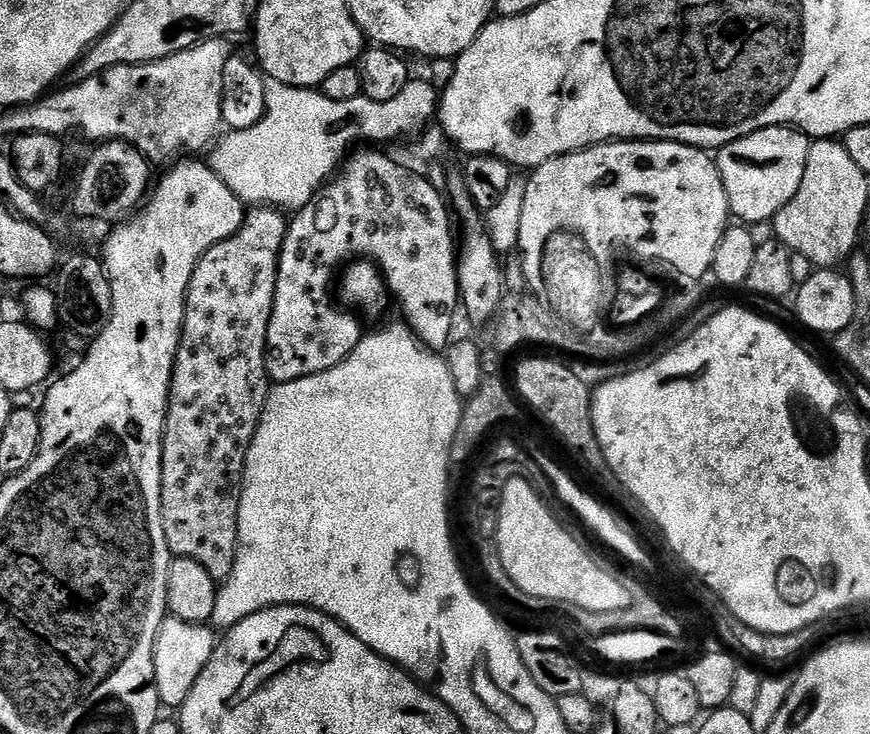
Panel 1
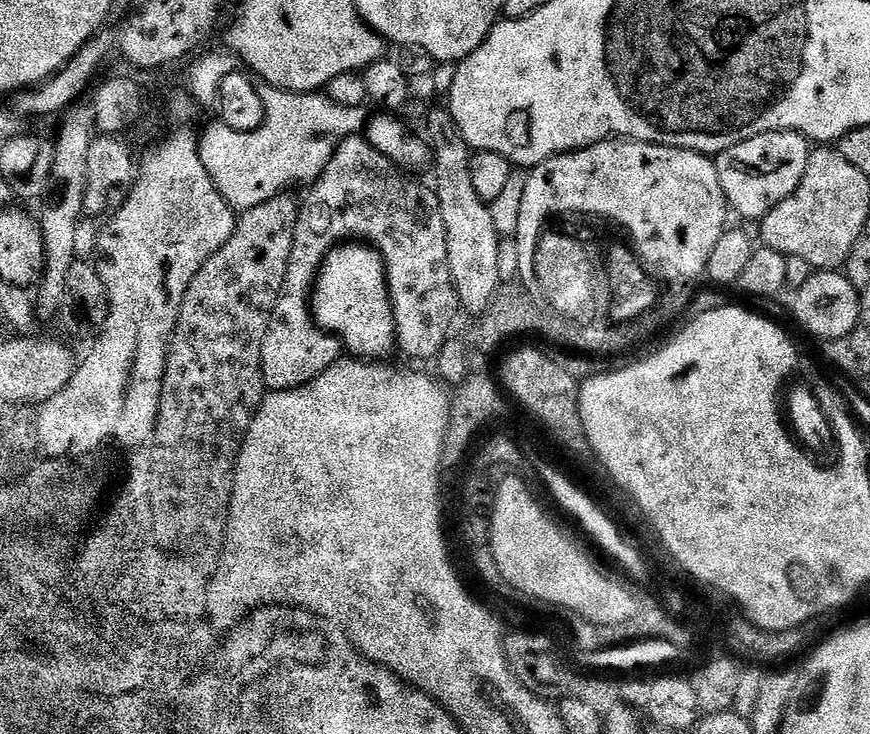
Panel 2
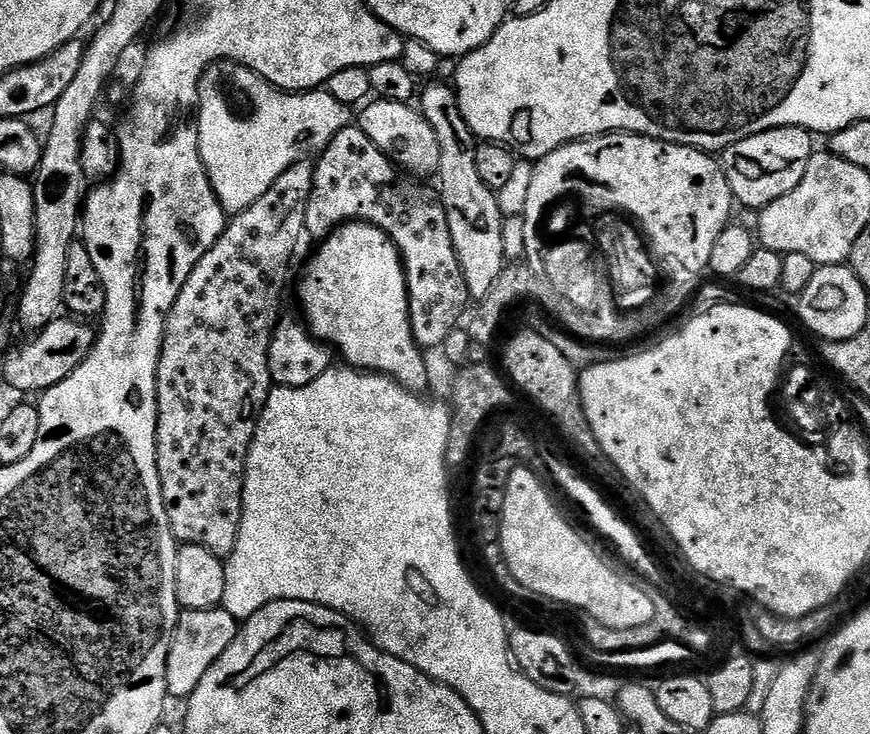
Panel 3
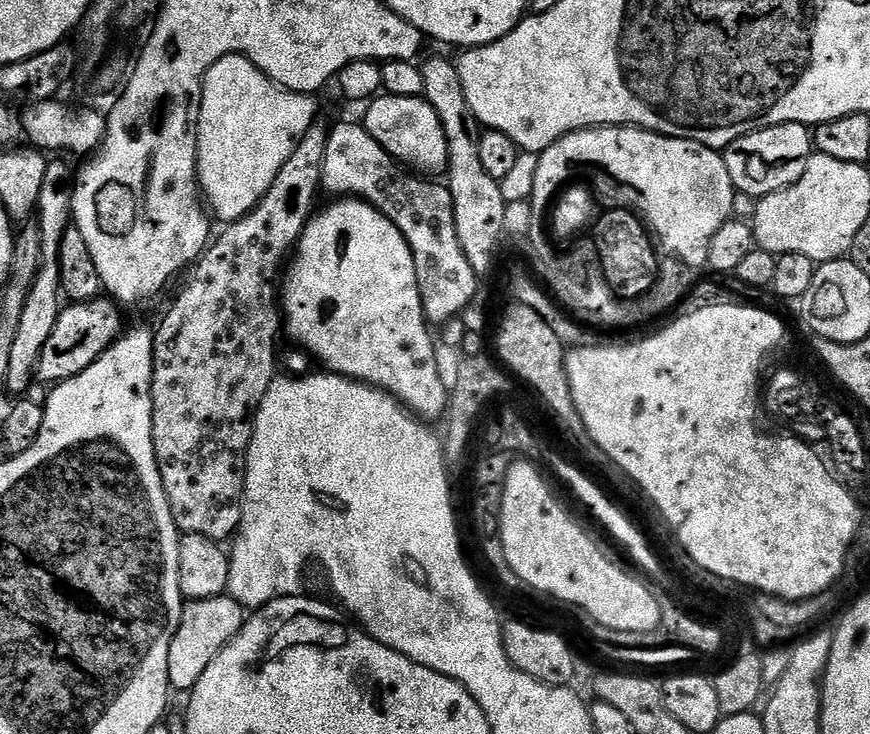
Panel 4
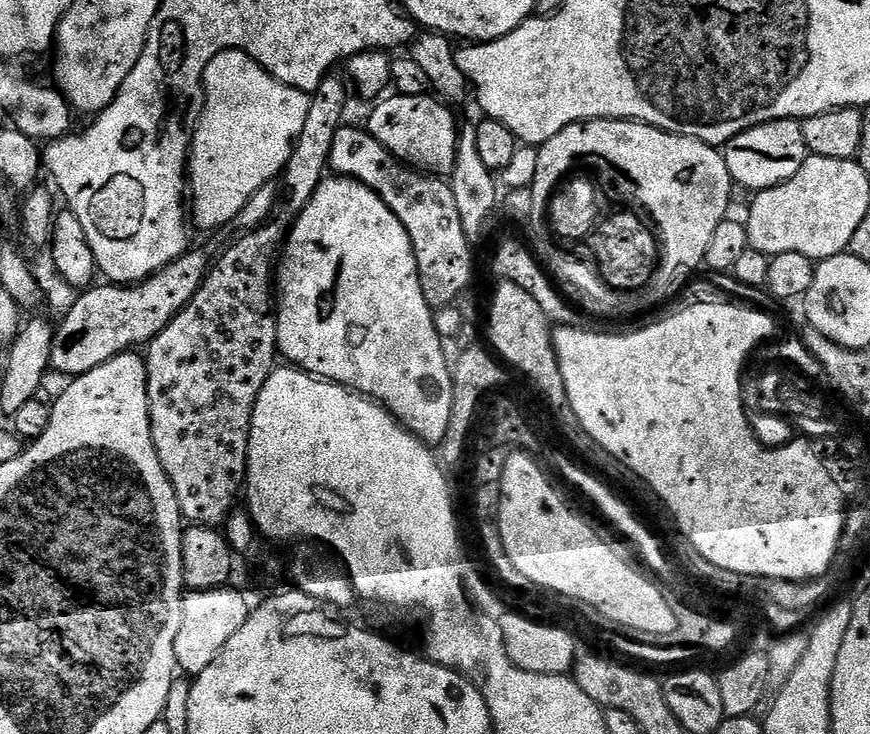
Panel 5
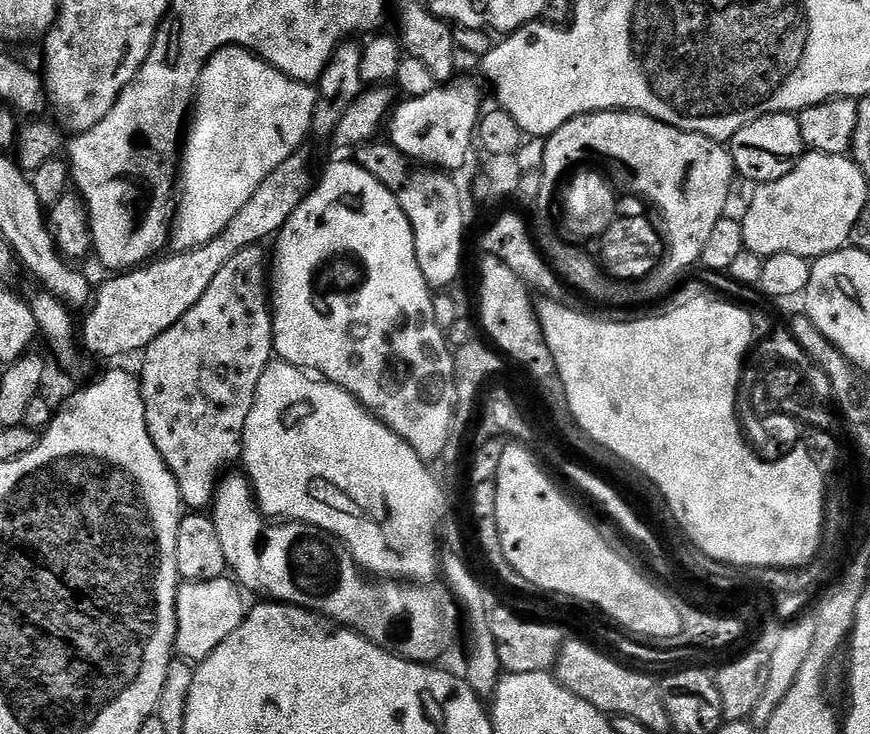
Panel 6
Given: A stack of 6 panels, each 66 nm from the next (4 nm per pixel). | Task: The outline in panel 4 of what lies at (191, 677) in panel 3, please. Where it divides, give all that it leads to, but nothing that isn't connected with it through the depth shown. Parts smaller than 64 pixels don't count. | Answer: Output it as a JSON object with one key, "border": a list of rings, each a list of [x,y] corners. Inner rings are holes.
{"border":[[[227,594],[185,603],[180,625],[170,642],[169,685],[175,691],[177,688],[184,694],[191,693],[198,678],[202,678],[206,666],[210,666],[217,654],[239,634],[245,619],[246,609]]]}

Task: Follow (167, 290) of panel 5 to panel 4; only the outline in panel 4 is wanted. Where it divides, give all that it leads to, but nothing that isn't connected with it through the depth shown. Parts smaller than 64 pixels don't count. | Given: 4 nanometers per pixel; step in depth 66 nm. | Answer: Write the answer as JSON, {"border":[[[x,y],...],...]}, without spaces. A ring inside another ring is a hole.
{"border":[[[111,298],[72,302],[61,307],[58,322],[50,333],[50,338],[46,338],[46,346],[42,346],[35,375],[39,379],[41,376],[48,386],[55,386],[63,380],[82,374],[82,370],[91,366],[125,331],[126,323],[124,324],[124,316],[120,312],[123,312],[121,305]]]}

